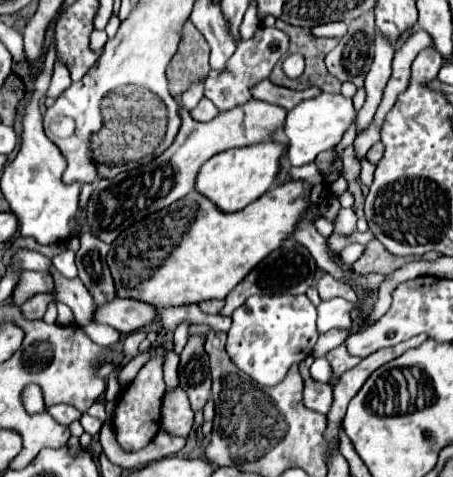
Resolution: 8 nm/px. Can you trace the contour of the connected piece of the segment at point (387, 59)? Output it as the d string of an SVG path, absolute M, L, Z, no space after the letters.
M376 29L376 51L374 51L374 63L366 75L366 103L358 113L358 131L366 129L382 101L382 93L384 87L390 79L392 73L392 57L394 57L394 49L390 45L390 41L386 37L382 37L382 33Z

